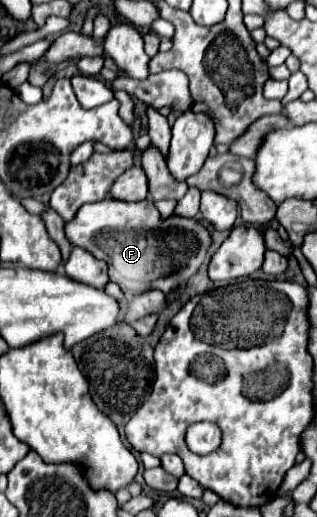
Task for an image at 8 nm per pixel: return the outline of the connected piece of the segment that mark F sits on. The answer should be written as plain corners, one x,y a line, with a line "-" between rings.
106,198
84,204
74,220
66,222
66,236
74,246
82,246
96,258
108,262
108,276
122,288
126,298
148,292
148,288
160,288
168,294
184,286
200,270
212,246
212,234
204,224
176,214
162,218
148,198
140,202

